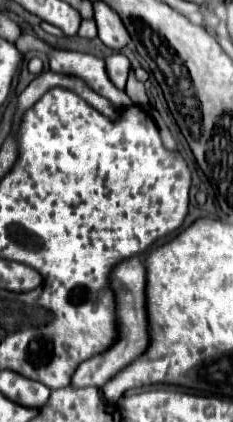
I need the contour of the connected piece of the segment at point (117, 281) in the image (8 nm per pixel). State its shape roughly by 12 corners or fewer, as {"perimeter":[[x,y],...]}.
{"perimeter":[[145,264],[113,266],[117,344],[85,360],[71,386],[101,388],[149,346]]}

